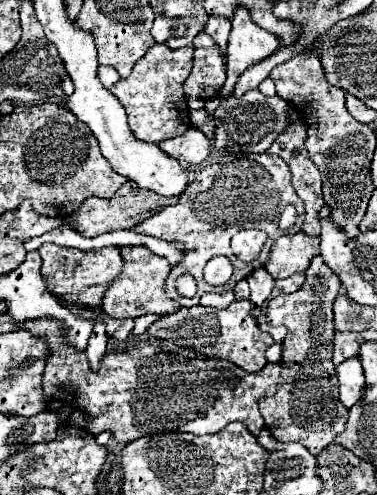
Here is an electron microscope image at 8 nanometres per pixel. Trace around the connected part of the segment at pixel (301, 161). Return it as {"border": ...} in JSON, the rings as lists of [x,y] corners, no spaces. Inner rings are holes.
{"border":[[[294,121],[290,123],[290,127],[272,143],[272,147],[268,149],[270,153],[282,157],[288,167],[290,167],[290,173],[292,173],[292,185],[298,193],[298,197],[302,199],[302,203],[306,205],[306,219],[304,219],[304,225],[302,225],[302,231],[308,233],[308,235],[318,235],[320,233],[320,225],[318,225],[318,211],[320,207],[324,205],[324,199],[322,199],[322,187],[320,187],[320,171],[318,167],[314,165],[314,161],[310,161],[310,155],[306,151],[306,131],[308,127],[304,127],[302,121]]]}

